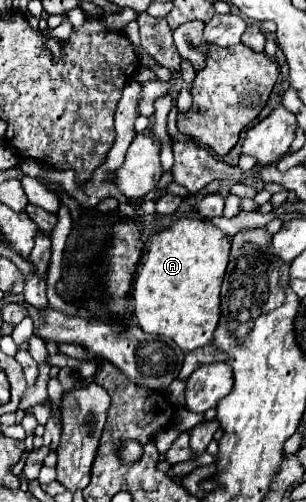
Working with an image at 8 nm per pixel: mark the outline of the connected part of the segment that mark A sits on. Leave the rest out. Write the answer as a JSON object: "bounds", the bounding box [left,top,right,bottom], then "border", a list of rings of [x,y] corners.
{"bounds":[135,219,229,351],"border":[[[175,219],[145,243],[147,257],[135,275],[135,319],[143,331],[171,337],[183,351],[205,347],[219,321],[219,289],[229,263],[229,237],[211,221]]]}

